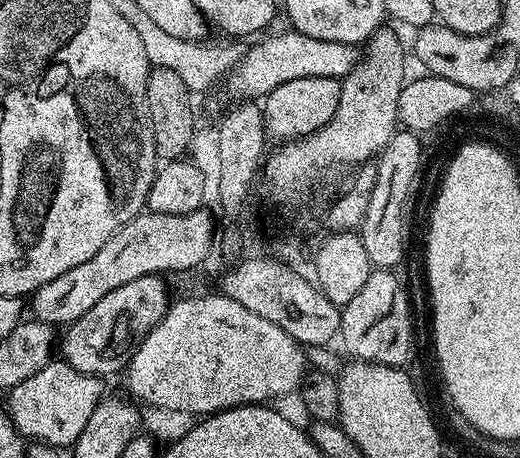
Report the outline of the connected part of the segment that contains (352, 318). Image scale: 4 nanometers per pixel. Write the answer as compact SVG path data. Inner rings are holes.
M372 269L369 280L365 280L365 285L361 287L361 292L357 292L357 296L353 296L353 300L349 300L349 304L342 307L338 337L343 338L343 346L352 354L352 359L378 366L404 365L403 361L411 354L411 306L407 303L407 294L395 272Z

